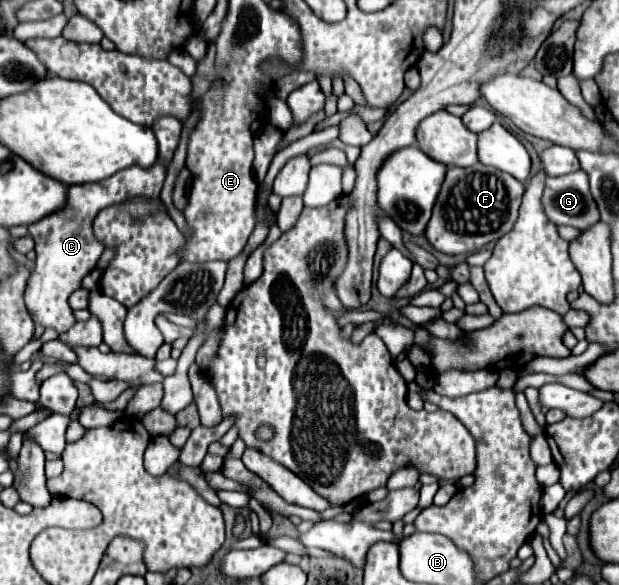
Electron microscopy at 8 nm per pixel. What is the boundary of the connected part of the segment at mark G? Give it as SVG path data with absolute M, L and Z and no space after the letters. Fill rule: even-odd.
M583 171L547 177L541 205L547 219L555 225L587 229L599 221L599 211L589 191L589 177Z

